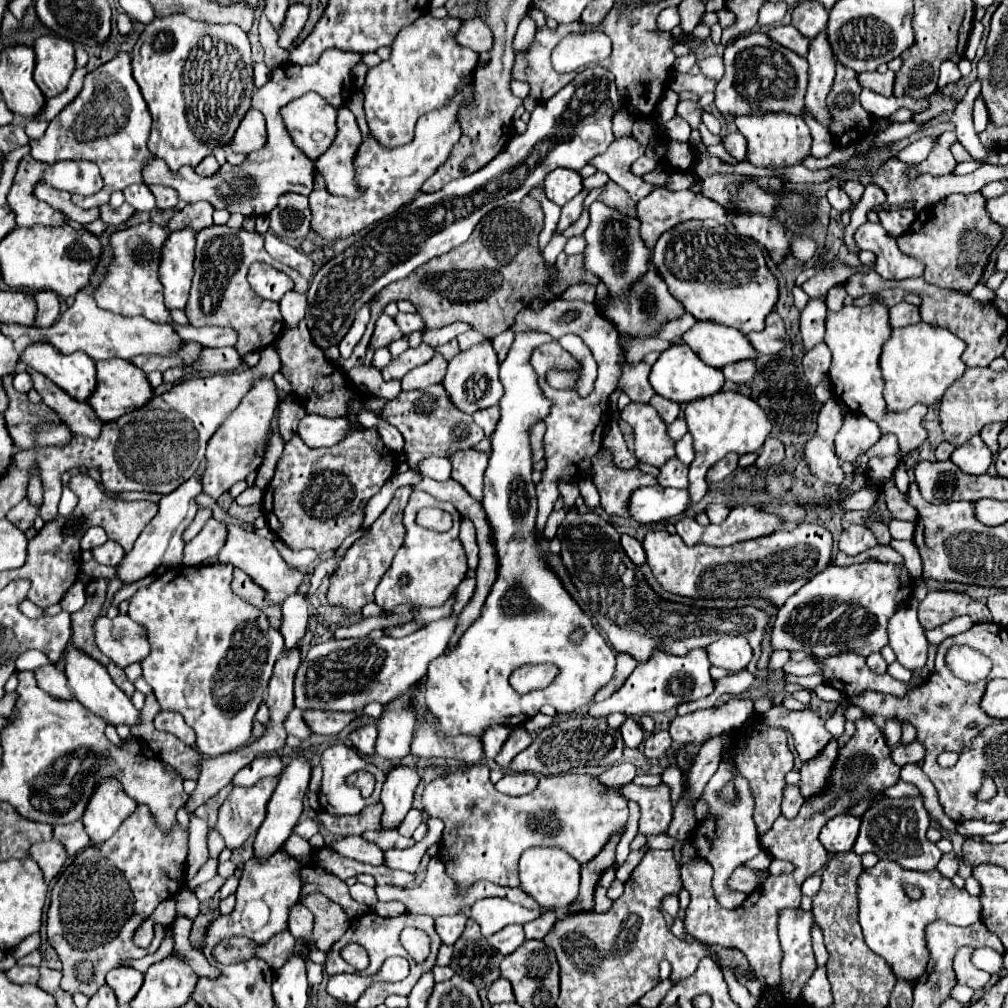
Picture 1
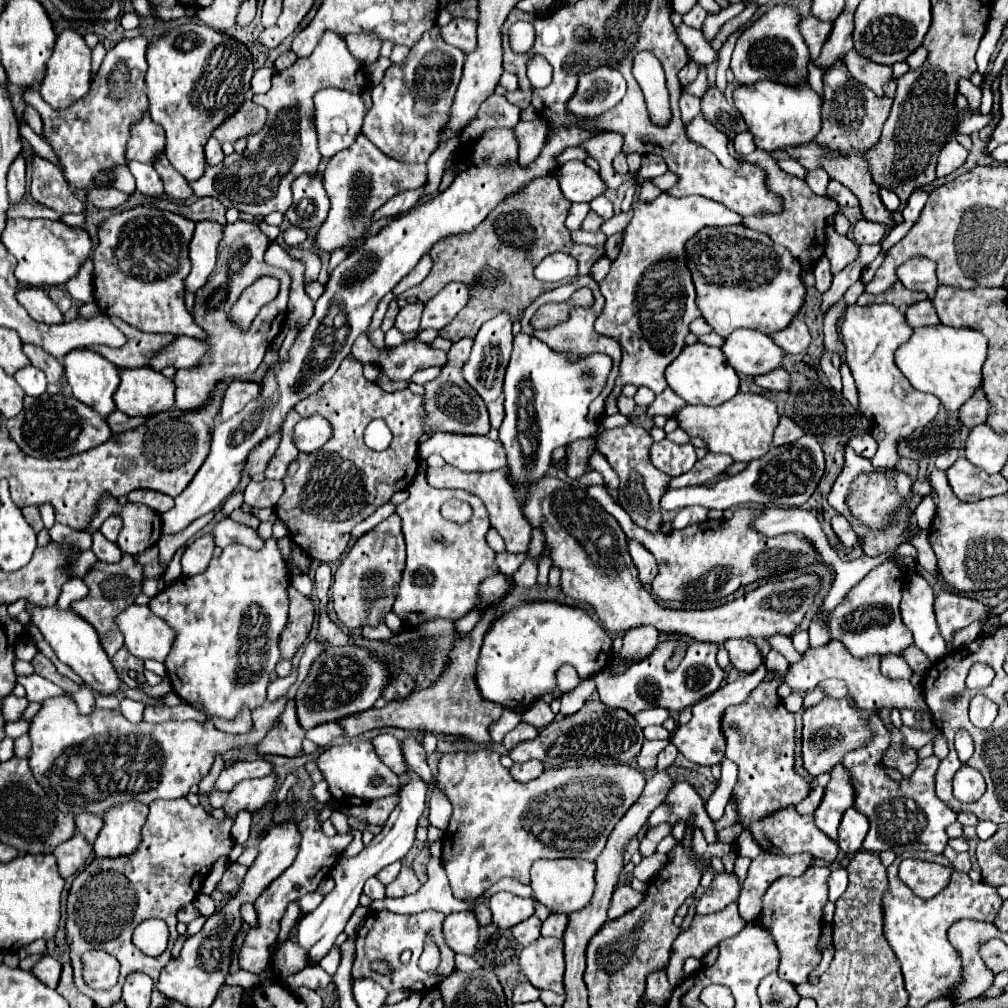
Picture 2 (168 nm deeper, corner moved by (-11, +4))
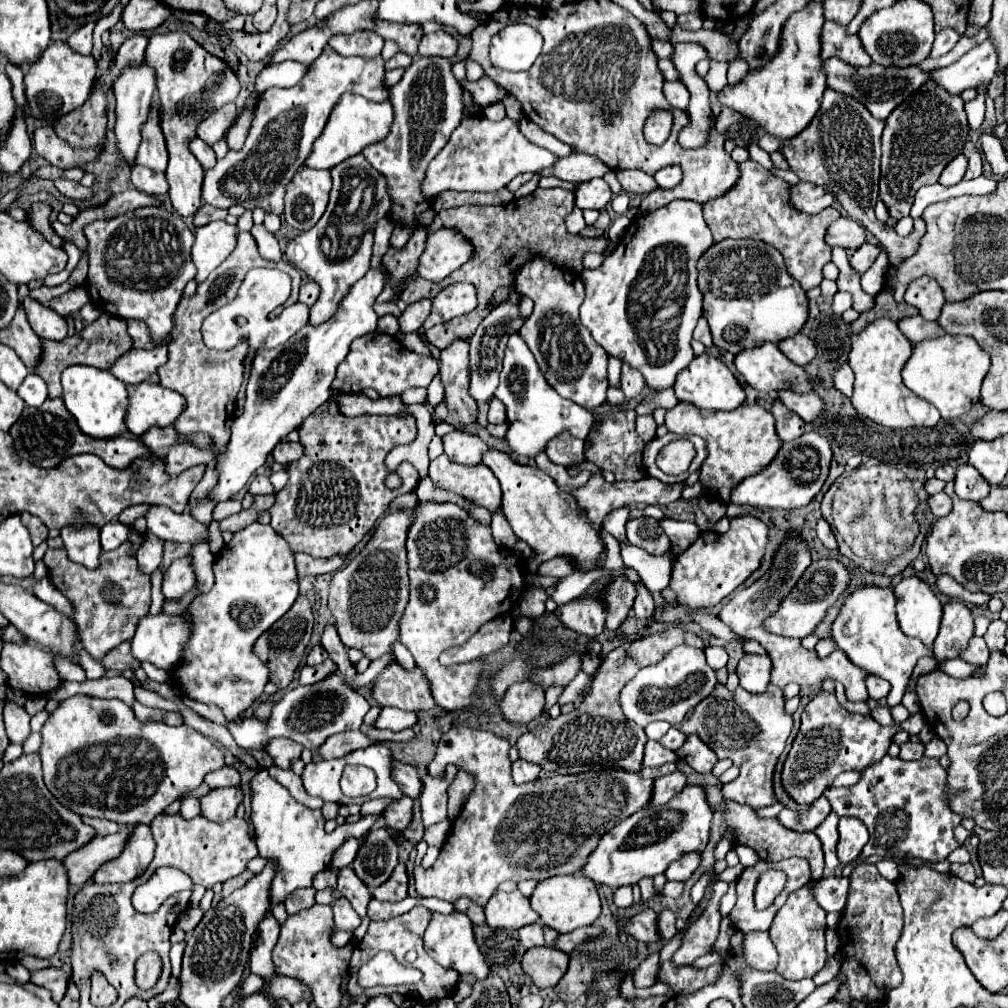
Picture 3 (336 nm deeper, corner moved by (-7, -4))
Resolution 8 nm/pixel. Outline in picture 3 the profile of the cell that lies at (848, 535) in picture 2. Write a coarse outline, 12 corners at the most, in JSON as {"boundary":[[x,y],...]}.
{"boundary":[[826,519],[816,525],[816,535],[824,547],[838,549],[834,533]]}

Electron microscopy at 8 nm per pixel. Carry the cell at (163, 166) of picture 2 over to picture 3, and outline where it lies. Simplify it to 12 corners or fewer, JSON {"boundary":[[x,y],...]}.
{"boundary":[[160,107],[142,125],[136,163],[166,171],[168,149]]}

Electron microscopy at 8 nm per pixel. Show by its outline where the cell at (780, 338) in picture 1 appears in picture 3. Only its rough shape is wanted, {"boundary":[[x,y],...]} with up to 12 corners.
{"boundary":[[802,333],[778,343],[796,365],[816,357],[814,341]]}

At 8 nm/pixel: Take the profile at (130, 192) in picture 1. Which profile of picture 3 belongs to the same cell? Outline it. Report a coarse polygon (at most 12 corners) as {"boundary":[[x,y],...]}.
{"boundary":[[136,165],[132,183],[148,195],[168,193],[164,173]]}

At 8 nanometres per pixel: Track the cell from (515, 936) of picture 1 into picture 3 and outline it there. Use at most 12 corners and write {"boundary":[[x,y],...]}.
{"boundary":[[540,923],[520,929],[520,941],[526,949],[544,945]]}

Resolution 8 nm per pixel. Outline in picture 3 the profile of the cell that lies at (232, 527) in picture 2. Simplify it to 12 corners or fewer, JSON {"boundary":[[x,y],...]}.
{"boundary":[[152,505],[148,531],[164,541],[196,543],[206,527],[190,513]]}

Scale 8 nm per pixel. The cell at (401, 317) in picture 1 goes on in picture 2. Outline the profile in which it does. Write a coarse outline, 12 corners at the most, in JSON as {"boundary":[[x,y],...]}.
{"boundary":[[450,283],[424,303],[422,327],[442,329],[468,303],[468,287]]}

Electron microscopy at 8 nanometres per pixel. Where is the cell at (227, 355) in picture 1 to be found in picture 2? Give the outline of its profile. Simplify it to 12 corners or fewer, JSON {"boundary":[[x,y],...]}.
{"boundary":[[176,339],[168,353],[160,353],[152,367],[166,365],[194,369],[210,353],[206,341]]}

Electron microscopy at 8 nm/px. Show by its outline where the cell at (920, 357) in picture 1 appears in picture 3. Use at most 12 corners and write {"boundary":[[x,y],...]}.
{"boundary":[[966,335],[926,339],[904,385],[954,419],[980,399],[988,355]]}

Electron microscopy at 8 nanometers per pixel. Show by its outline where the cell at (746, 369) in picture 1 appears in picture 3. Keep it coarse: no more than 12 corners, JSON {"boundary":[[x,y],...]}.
{"boundary":[[778,393],[788,409],[806,423],[826,413],[824,401],[808,395]]}

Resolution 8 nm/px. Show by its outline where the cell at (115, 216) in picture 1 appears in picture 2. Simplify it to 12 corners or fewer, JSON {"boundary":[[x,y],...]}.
{"boundary":[[88,189],[100,209],[118,209],[130,195],[118,189]]}

